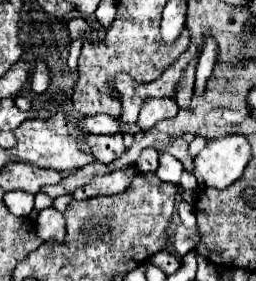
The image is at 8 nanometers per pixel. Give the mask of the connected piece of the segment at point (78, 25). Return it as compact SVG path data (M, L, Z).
M72 18L72 20L68 22L68 30L70 30L70 36L72 36L72 38L76 38L76 36L86 38L86 32L90 30L90 26L88 26L88 22L82 20L82 18Z

